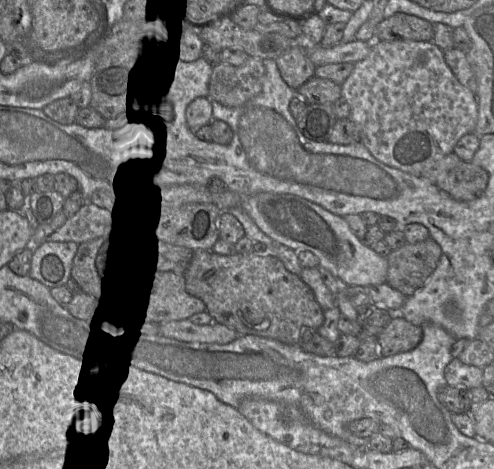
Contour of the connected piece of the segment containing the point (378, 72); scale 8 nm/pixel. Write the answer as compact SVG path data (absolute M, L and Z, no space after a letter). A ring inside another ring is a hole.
M373 41L370 44L368 56L354 64L352 73L341 85L341 97L349 104L350 119L358 127L360 141L367 147L370 153L382 163L418 177L426 167L429 167L435 161L452 153L455 145L463 135L473 133L478 118L478 101L476 94L472 93L467 87L459 82L445 61L444 51L433 41Z

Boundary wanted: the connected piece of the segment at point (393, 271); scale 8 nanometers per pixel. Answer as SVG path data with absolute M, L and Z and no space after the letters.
M430 237L414 244L404 244L386 257L386 283L406 297L413 295L436 269L441 254L441 246Z

